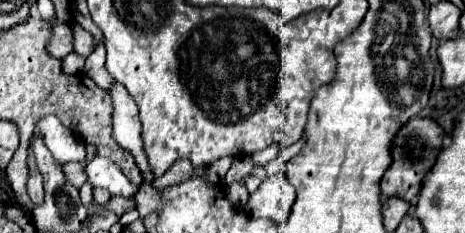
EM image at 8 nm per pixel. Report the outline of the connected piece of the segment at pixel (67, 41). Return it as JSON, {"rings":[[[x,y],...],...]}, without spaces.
{"rings":[[[52,22],[52,34],[46,42],[46,52],[58,60],[62,60],[66,54],[72,52],[72,30],[68,24],[60,22],[54,26]]]}

